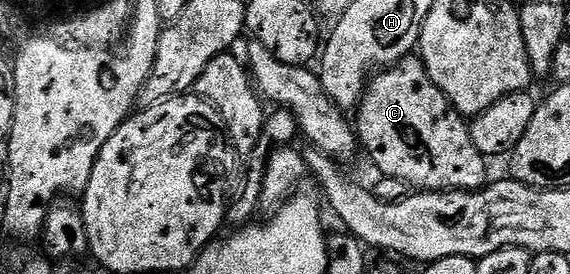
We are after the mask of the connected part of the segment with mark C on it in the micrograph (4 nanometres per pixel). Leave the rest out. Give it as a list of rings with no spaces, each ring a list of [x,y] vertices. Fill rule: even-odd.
[[[410,57],[408,59],[402,59],[401,62],[395,64],[395,66],[374,74],[366,86],[365,93],[361,97],[360,104],[356,108],[355,114],[357,114],[357,119],[355,118],[355,134],[360,146],[362,148],[365,146],[365,151],[369,154],[369,157],[367,157],[368,162],[379,168],[382,175],[395,177],[399,181],[403,181],[410,189],[420,189],[421,191],[476,191],[486,186],[485,163],[487,163],[487,159],[486,156],[479,153],[479,149],[475,149],[475,145],[471,141],[471,137],[469,136],[469,123],[467,122],[466,116],[458,115],[451,110],[449,100],[446,99],[444,93],[433,84],[420,58]]]

